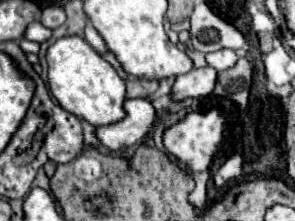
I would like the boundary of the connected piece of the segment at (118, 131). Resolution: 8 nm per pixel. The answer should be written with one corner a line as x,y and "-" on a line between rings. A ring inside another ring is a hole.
128,99
124,103
124,109
126,109
126,117
122,121
96,129
98,139
110,151
132,147
132,143
138,143
154,127
156,109
150,101

